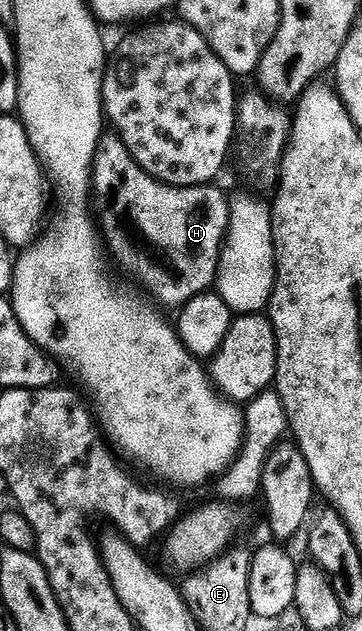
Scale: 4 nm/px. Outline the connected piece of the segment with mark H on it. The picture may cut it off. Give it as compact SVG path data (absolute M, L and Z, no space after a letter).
M114 131L104 132L93 158L94 192L101 191L101 205L125 211L137 219L137 227L145 235L145 243L153 247L153 255L165 255L165 271L169 271L168 308L177 309L208 292L216 282L218 261L229 227L229 197L217 185L173 187L151 177L133 157Z

